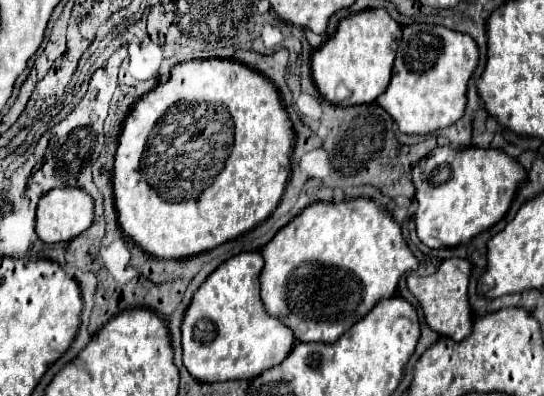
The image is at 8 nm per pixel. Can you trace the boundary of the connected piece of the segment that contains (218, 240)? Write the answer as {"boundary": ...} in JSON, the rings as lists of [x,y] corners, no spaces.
{"boundary":[[[233,59],[177,63],[165,83],[143,95],[121,127],[113,167],[117,223],[145,253],[179,259],[211,251],[261,225],[279,205],[291,173],[295,133],[273,83]]]}

